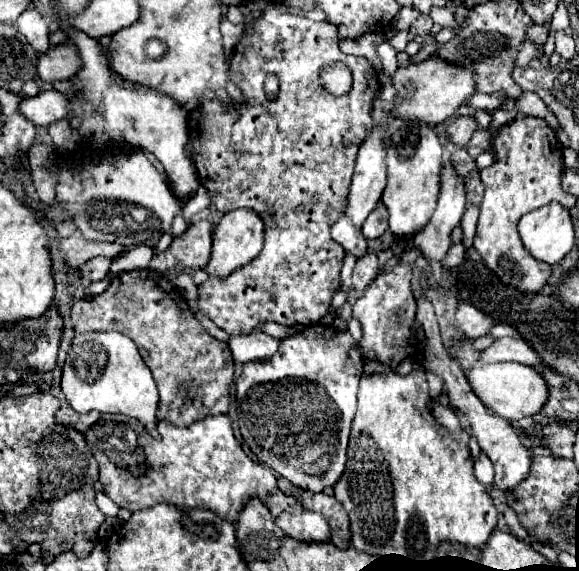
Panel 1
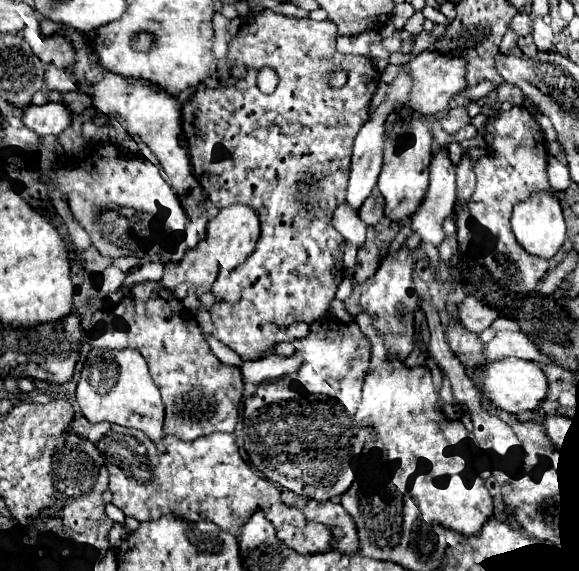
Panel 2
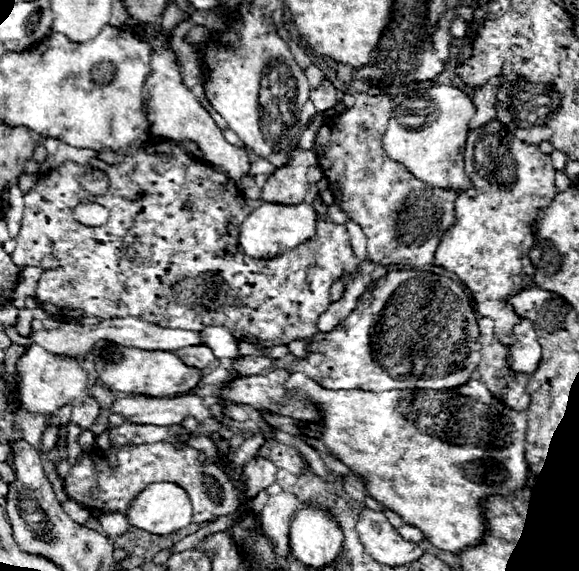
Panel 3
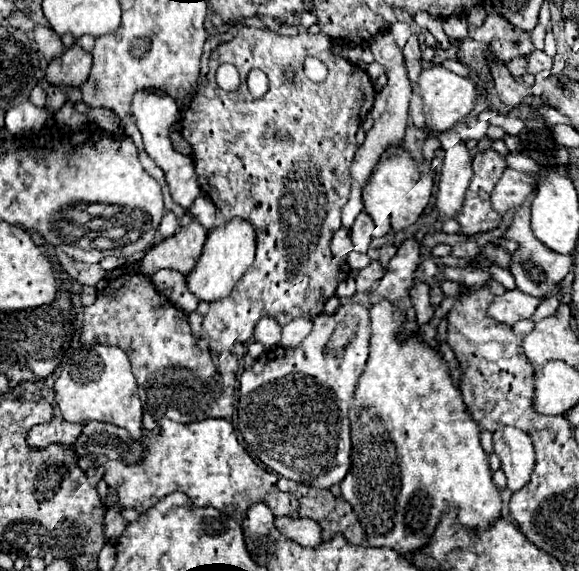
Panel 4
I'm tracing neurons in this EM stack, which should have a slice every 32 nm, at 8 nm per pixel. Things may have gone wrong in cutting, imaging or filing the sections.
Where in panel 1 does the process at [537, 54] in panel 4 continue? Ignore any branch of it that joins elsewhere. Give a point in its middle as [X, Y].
[535, 33]

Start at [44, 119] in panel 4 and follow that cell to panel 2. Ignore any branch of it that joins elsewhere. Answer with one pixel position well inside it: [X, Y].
[46, 121]

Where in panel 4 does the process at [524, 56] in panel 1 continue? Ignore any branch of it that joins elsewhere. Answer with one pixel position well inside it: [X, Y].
[517, 68]

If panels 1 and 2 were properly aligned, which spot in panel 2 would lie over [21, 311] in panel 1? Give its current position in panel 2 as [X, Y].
[37, 321]

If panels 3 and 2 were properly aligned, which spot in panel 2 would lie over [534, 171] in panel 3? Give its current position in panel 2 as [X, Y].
[130, 495]

